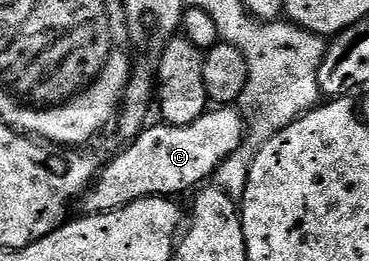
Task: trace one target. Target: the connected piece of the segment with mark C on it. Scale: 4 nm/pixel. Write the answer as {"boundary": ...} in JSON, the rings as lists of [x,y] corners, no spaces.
{"boundary":[[[231,105],[216,106],[214,109],[207,110],[207,112],[205,112],[205,114],[203,114],[201,117],[197,117],[197,121],[193,121],[193,125],[185,125],[184,127],[173,127],[162,121],[156,122],[156,127],[151,127],[152,125],[144,126],[143,130],[139,132],[139,136],[136,139],[130,140],[130,142],[126,144],[127,148],[125,148],[124,151],[121,152],[120,155],[117,156],[116,159],[108,165],[108,167],[106,164],[106,166],[100,170],[94,184],[83,192],[81,196],[81,204],[83,203],[83,209],[81,209],[82,214],[98,215],[101,211],[116,211],[117,209],[121,209],[125,205],[129,205],[138,199],[154,199],[156,197],[179,197],[179,194],[181,194],[182,191],[188,191],[188,193],[191,193],[194,192],[200,185],[206,184],[208,180],[214,176],[215,170],[219,168],[225,162],[225,160],[233,154],[234,151],[238,151],[244,146],[243,135],[245,139],[245,136],[248,134],[249,127],[245,122],[244,112],[239,109],[234,111],[235,109],[236,108]]]}

